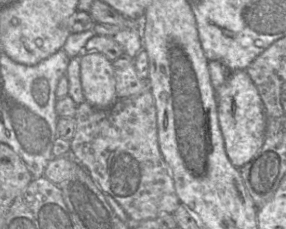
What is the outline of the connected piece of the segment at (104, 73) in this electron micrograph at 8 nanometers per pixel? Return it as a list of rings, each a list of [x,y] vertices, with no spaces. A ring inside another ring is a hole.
[[[98,51],[80,55],[80,80],[85,101],[96,108],[106,109],[117,100],[112,61]]]

